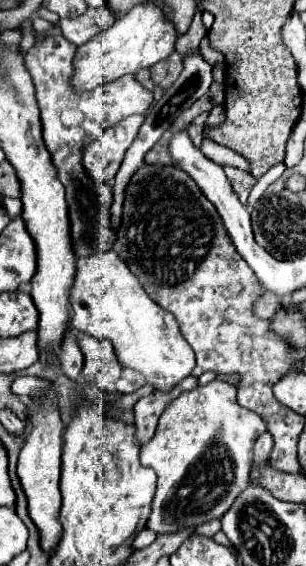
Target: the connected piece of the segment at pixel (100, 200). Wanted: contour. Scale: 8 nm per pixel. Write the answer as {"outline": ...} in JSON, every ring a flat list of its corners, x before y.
{"outline":[[54,33,38,41,24,55,24,63,36,87,36,101,40,107,44,145,52,157,52,163,56,165,58,179,66,189,74,253,76,257,92,257,92,255,110,251,116,243,116,231,112,227,112,213,110,213,114,193,110,185,92,183,92,179,88,177,82,165,82,151,108,127,120,123,122,119,130,115,148,113,154,97,152,97,152,91,142,87,134,75,122,75,120,79,94,87,90,91,76,91,70,85,74,75,76,49,78,47,74,43,68,43,68,39,64,39,62,33]]}

